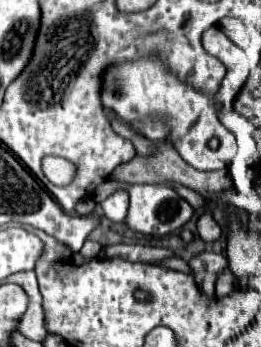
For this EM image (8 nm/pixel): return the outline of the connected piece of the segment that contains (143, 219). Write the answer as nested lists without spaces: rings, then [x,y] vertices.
[[[125,185],[129,191],[129,211],[125,217],[125,225],[137,233],[145,235],[167,235],[181,229],[193,215],[193,207],[169,185]]]

